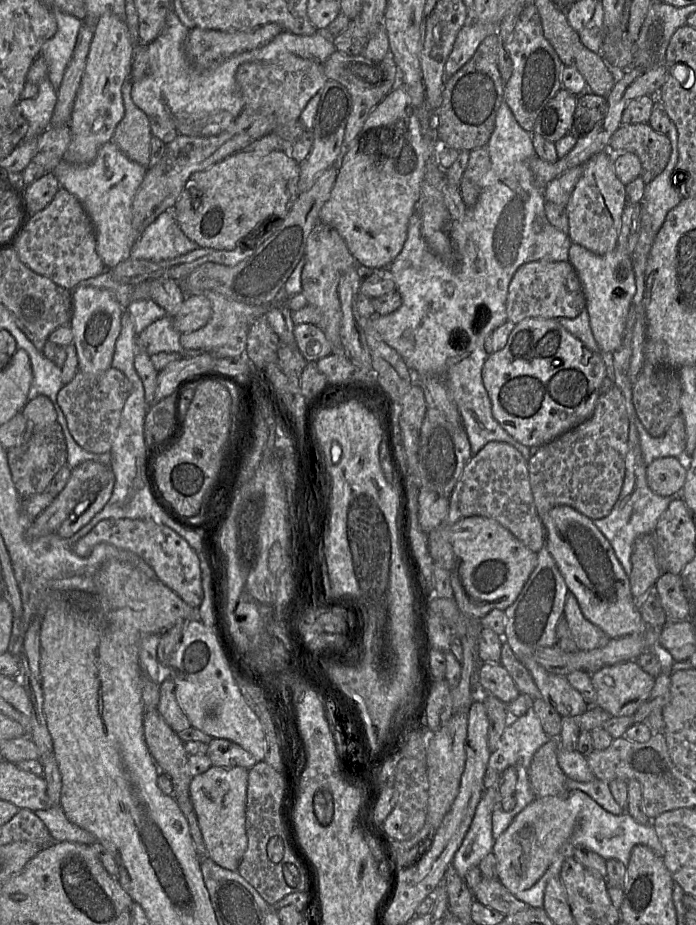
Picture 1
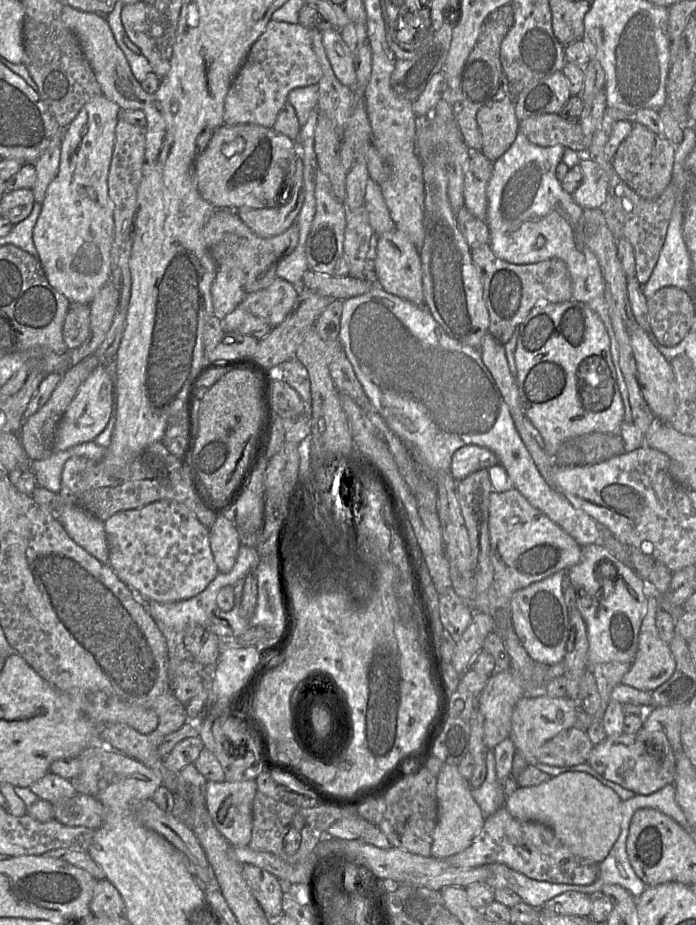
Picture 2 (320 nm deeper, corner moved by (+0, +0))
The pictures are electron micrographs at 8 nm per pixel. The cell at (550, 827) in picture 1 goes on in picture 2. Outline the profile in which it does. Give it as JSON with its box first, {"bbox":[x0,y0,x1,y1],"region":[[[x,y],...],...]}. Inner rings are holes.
{"bbox":[504,772,622,863],"region":[[[565,772],[536,786],[518,787],[504,803],[508,812],[521,821],[542,823],[552,829],[555,836],[573,854],[590,862],[599,863],[609,854],[621,832],[622,799],[610,787],[585,772]]]}

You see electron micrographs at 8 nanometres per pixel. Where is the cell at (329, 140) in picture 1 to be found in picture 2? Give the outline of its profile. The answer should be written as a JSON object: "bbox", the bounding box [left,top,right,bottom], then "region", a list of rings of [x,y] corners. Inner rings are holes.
{"bbox":[237,156,305,237],"region":[[[299,156],[295,158],[295,173],[288,182],[290,185],[285,186],[284,190],[282,188],[276,206],[270,209],[243,207],[237,210],[241,220],[256,235],[274,237],[295,224],[305,199],[304,165]]]}

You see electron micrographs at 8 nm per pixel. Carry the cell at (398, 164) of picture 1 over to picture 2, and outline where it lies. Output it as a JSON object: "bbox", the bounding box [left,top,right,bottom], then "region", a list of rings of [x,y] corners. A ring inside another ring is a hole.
{"bbox":[373,229,425,305],"region":[[[397,229],[384,233],[375,237],[373,253],[379,285],[390,294],[416,305],[425,305],[420,252],[410,238]]]}

